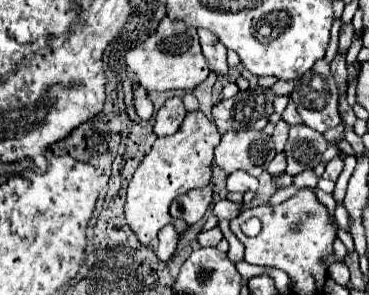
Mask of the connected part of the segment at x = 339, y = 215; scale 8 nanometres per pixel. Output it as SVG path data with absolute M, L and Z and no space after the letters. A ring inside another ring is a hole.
M337 203L334 213L334 219L341 229L348 232L348 224L350 224L350 218L348 218L348 213L344 208L343 203Z

